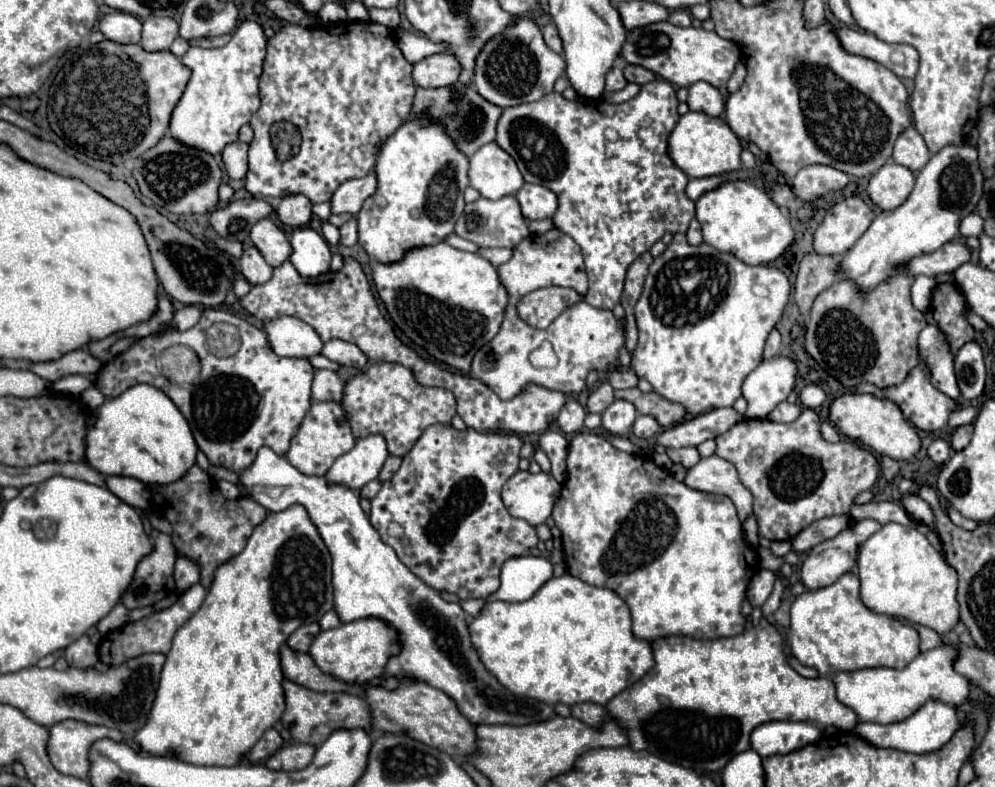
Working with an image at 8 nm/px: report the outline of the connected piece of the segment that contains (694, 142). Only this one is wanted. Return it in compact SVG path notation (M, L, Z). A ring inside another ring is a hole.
M685 113L669 135L669 155L675 165L689 177L713 177L741 169L743 145L733 129L721 117L709 117L707 113Z

